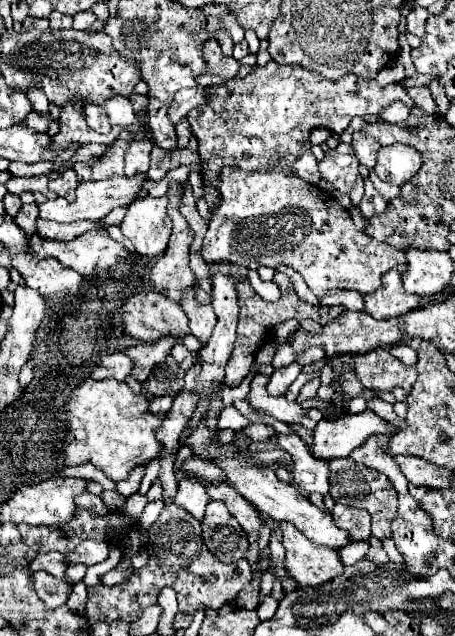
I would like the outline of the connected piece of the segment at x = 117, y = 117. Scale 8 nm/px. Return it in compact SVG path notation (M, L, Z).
M113 95L109 101L105 101L105 113L111 125L131 125L135 121L133 105L123 95Z

